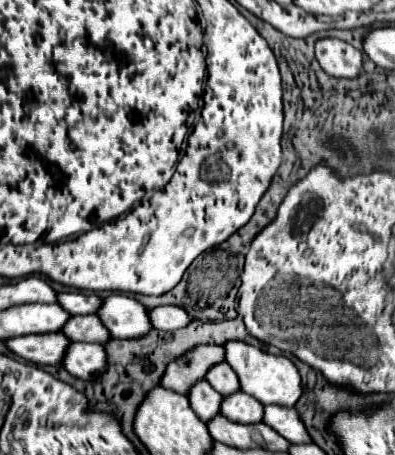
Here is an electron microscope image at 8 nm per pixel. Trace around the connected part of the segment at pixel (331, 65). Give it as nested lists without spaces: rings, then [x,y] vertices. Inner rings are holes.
[[[319,38],[315,42],[315,58],[329,76],[355,78],[361,72],[363,54],[339,38]]]

